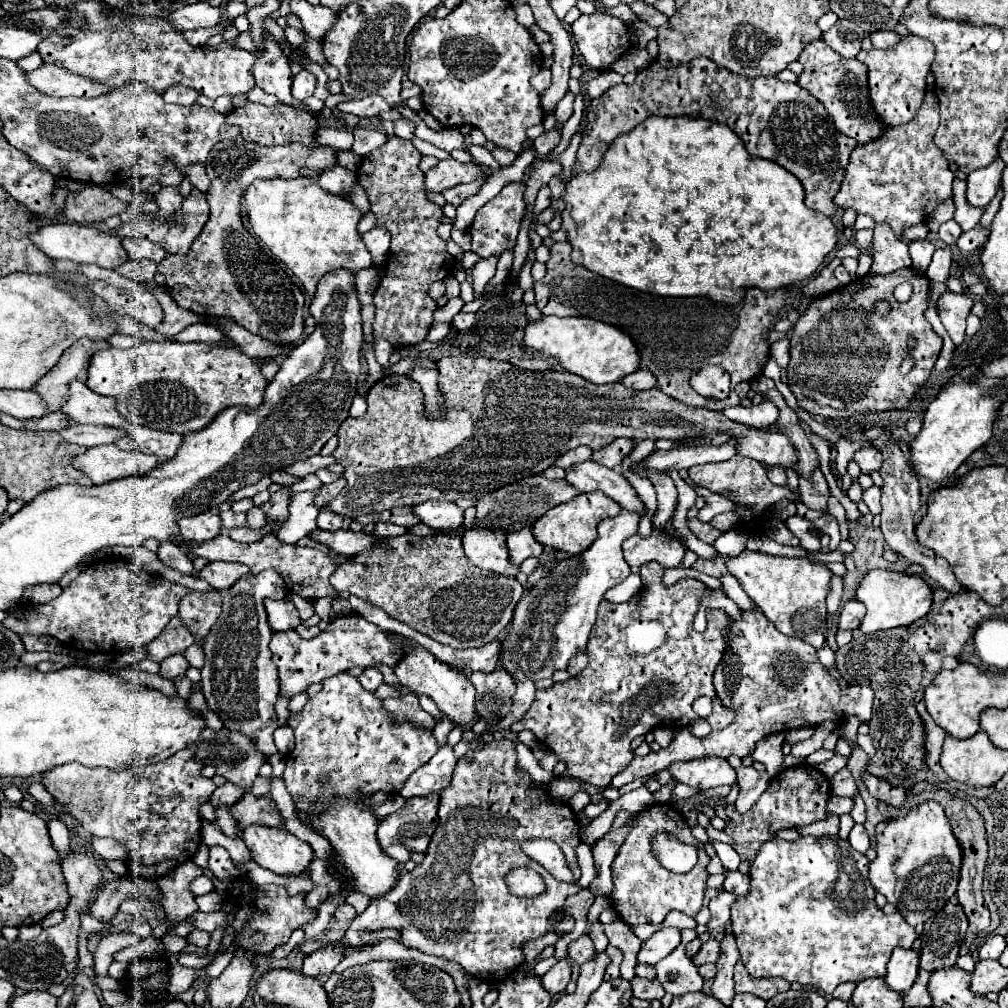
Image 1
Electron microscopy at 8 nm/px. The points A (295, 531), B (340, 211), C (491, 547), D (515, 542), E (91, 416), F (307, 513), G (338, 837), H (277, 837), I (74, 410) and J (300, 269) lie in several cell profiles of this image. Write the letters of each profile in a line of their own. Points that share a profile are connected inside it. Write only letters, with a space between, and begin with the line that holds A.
A F
B J
C
D
E I
G
H

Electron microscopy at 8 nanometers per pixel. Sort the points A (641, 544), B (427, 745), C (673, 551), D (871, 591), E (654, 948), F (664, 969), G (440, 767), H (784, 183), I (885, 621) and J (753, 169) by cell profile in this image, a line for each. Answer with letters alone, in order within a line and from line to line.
A C
B
D I
E
F
G
H J

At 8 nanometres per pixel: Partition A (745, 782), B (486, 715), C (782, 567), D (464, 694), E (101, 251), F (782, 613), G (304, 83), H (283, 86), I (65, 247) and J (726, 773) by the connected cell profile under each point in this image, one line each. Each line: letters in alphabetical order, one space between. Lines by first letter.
A
B
C F
D
E I
G
H
J

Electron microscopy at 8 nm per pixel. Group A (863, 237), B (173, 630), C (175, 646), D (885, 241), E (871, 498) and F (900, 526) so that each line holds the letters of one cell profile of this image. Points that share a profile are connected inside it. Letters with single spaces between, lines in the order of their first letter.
A
B C
D
E
F

